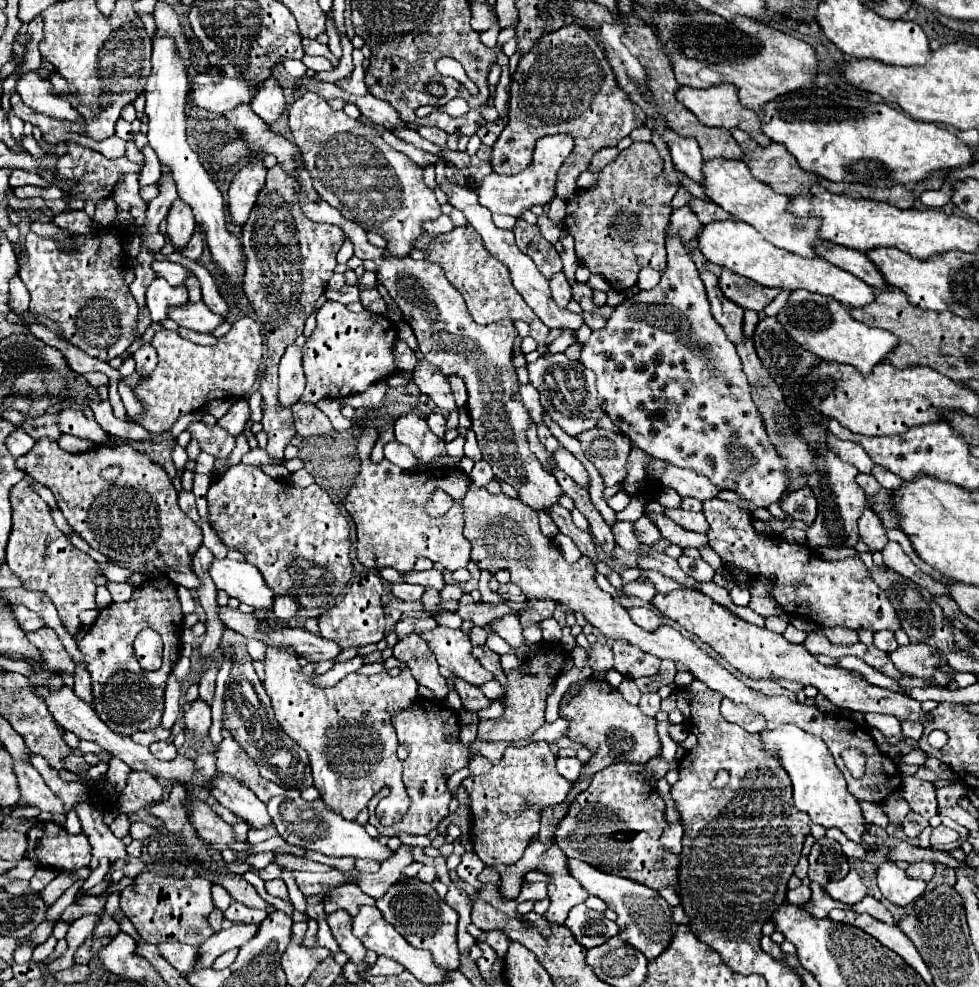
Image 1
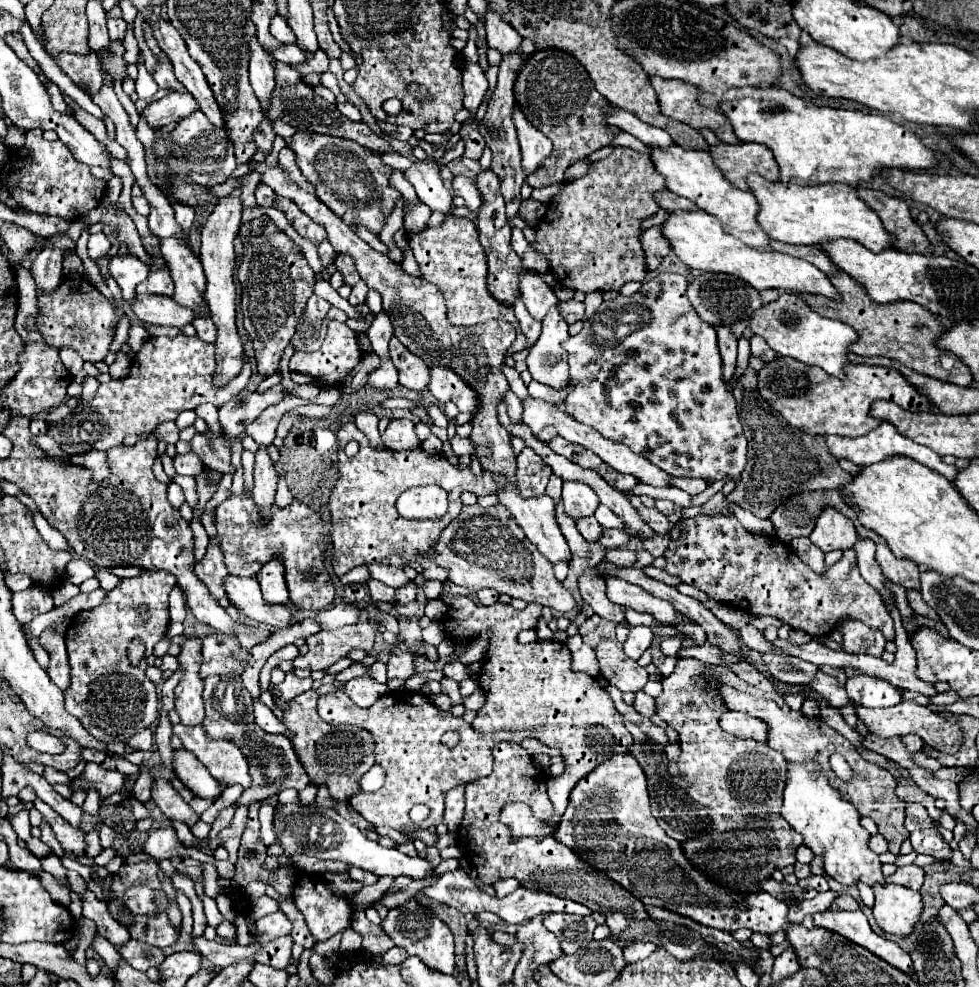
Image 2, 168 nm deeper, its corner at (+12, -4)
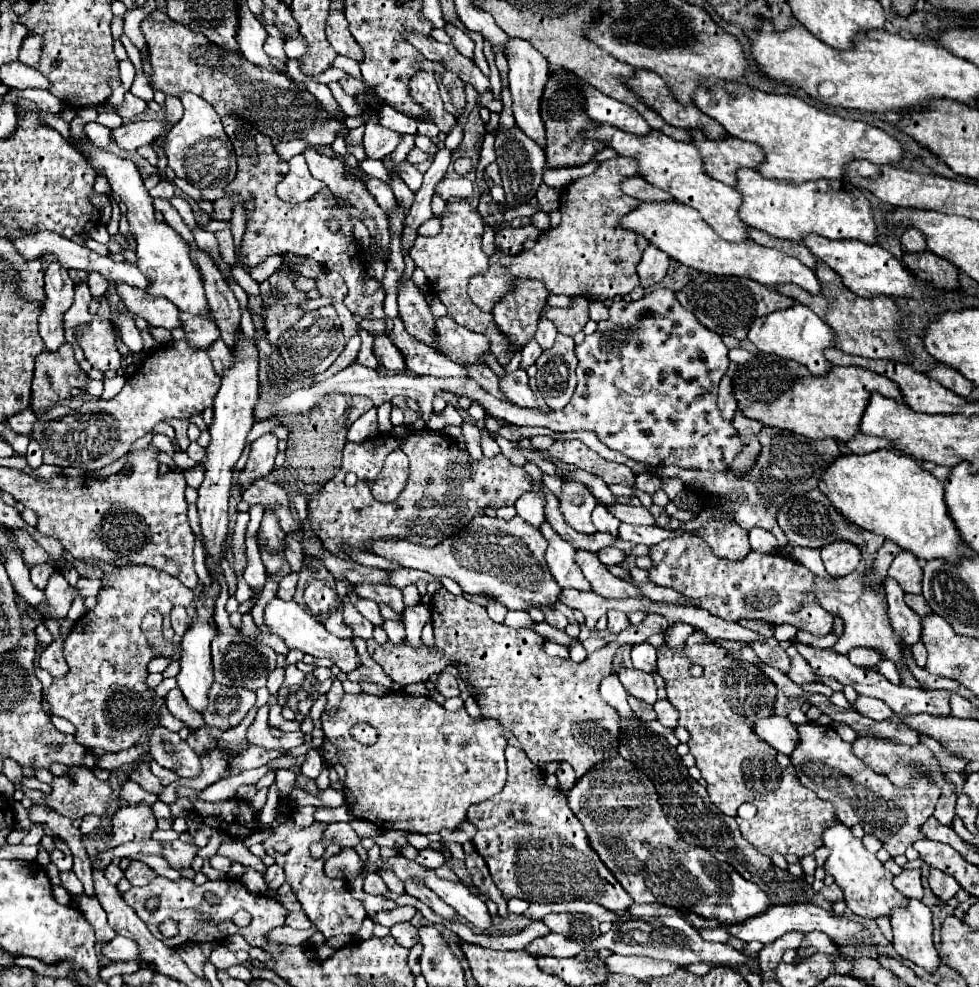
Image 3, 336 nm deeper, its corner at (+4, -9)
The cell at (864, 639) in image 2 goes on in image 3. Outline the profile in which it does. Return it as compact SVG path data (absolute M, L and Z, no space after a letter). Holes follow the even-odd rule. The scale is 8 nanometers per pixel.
M856 647L848 653L848 659L858 665L858 667L876 667L882 657L878 655L878 651L872 651L872 649L862 649L862 647Z

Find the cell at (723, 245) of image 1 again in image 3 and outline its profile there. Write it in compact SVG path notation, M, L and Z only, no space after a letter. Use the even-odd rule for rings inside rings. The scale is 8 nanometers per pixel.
M642 201L636 209L632 209L628 215L620 219L620 225L628 231L634 231L636 235L646 237L654 247L664 251L670 259L714 275L732 275L732 277L748 277L752 281L758 281L762 285L780 285L780 283L794 283L810 293L820 293L820 283L814 275L814 271L806 265L802 265L798 259L778 251L762 247L754 241L744 243L728 243L722 237L718 237L710 225L702 221L698 211L692 207L686 207L678 201L666 201L666 203L650 203Z

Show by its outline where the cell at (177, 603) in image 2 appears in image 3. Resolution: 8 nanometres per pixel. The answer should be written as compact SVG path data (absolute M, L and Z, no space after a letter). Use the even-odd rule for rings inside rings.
M174 607L172 609L172 629L174 629L174 633L176 635L184 635L186 633L186 629L190 627L190 617L188 617L188 613L186 613L186 609L184 607Z

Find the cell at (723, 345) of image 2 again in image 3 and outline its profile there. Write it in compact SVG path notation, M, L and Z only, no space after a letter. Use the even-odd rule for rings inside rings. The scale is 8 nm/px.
M730 363L730 369L728 369L728 373L722 377L722 381L720 381L720 391L718 391L718 409L722 411L722 419L726 419L726 421L732 421L734 419L734 413L736 413L736 409L738 409L738 403L734 401L734 395L732 395L732 379L730 379L730 375L734 373L734 369L736 369L736 363Z

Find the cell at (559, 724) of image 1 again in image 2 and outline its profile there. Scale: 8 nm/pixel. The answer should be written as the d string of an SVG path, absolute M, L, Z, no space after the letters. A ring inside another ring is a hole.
M404 688L384 694L370 708L356 706L342 690L330 692L318 698L318 714L330 724L354 724L374 734L376 764L384 768L386 782L378 792L354 794L350 798L350 806L372 826L390 826L402 834L438 826L444 814L444 794L458 784L468 784L476 778L488 776L492 772L492 748L498 742L508 740L518 744L526 738L534 738L534 730L478 734L462 718L454 718L450 712L436 708L428 696L408 692ZM448 730L456 730L460 734L460 742L454 748L440 742L440 736ZM414 804L426 804L430 808L430 816L420 824L414 824L408 818Z

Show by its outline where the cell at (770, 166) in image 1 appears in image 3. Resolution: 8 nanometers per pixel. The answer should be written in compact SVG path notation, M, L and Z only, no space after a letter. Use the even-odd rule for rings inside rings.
M692 129L690 131L692 145L698 147L704 169L710 177L716 181L722 181L730 187L736 185L736 169L738 167L752 167L756 169L758 163L764 161L762 149L748 141L740 141L736 137L724 137L718 141L710 141L704 137L702 131Z

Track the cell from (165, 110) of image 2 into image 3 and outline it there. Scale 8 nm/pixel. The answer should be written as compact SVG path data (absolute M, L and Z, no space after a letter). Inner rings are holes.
M144 119L144 121L130 121L122 123L116 129L110 129L110 139L116 141L116 145L124 151L134 151L142 145L150 145L158 137L162 137L168 131L164 121Z

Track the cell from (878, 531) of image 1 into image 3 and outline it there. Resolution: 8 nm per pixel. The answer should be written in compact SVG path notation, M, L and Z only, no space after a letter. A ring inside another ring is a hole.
M892 577L884 579L884 587L888 597L888 615L894 631L908 645L914 645L916 641L920 641L920 617L904 603L904 591Z

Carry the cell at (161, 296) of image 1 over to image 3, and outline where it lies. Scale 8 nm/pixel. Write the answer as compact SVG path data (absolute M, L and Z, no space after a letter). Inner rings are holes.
M90 141L82 143L84 149L92 155L90 157L90 165L94 169L106 169L106 177L110 181L112 191L126 203L128 211L128 223L130 223L130 231L136 239L138 245L138 269L146 275L148 279L148 287L146 291L150 295L156 297L166 297L168 301L172 301L180 311L188 311L192 315L200 315L200 313L210 313L206 295L204 295L204 285L202 285L202 275L198 275L198 267L194 267L194 259L190 259L190 247L188 243L166 223L158 223L154 219L154 207L152 207L152 199L142 183L142 177L136 169L136 165L132 161L120 159L108 151L102 151L98 147L94 147Z

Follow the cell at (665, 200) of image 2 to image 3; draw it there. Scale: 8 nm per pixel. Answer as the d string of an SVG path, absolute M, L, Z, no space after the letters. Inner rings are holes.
M638 175L624 179L620 187L622 187L622 191L626 195L630 195L634 199L640 199L640 201L672 201L672 197L666 191L662 191L662 189L646 183Z

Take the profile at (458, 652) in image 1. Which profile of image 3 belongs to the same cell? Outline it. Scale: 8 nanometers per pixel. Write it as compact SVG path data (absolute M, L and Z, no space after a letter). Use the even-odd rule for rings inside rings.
M356 599L354 607L372 623L372 625L382 625L382 617L380 617L380 611L378 611L378 605L374 601L368 601L368 599Z

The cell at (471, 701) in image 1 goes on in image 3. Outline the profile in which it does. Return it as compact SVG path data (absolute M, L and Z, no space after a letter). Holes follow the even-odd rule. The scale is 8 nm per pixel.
M442 671L436 679L436 689L444 695L444 697L456 697L460 695L460 689L458 689L458 681L452 673L448 671Z

